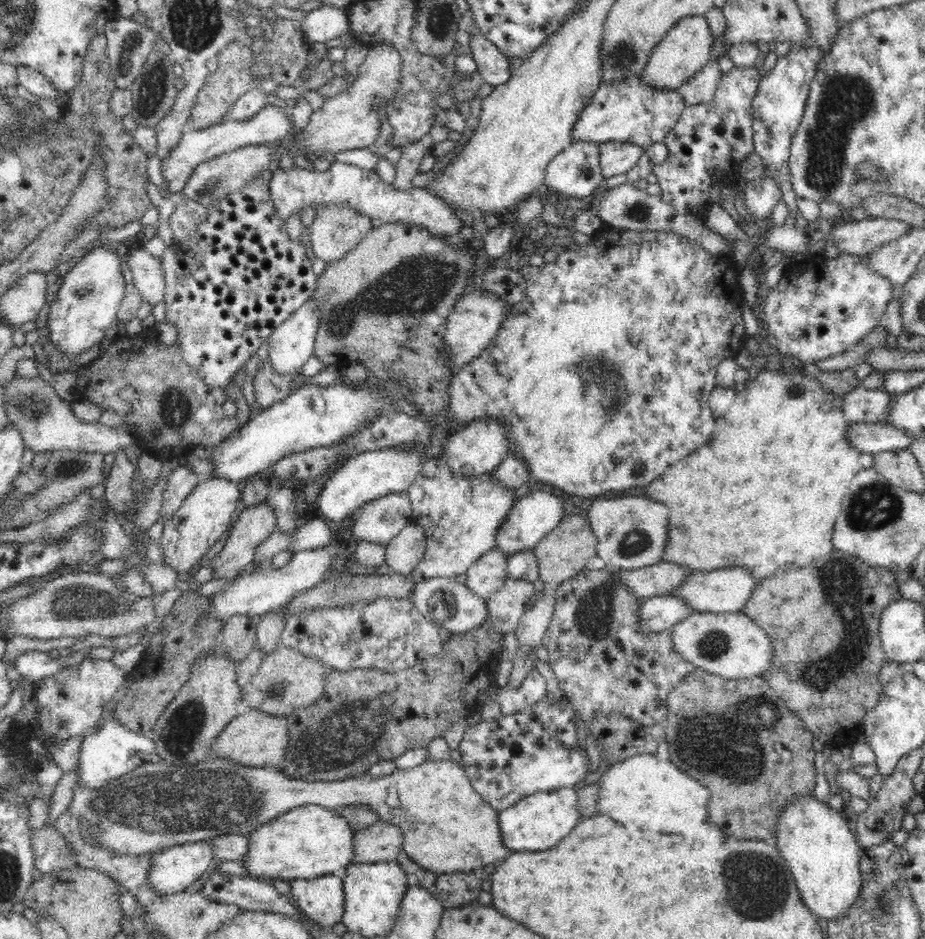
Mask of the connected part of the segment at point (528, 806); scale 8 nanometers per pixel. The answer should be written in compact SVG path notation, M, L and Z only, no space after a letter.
M574 787L558 790L544 790L522 798L506 810L499 811L498 825L502 841L509 852L521 850L546 850L556 846L580 820L578 812L577 791Z

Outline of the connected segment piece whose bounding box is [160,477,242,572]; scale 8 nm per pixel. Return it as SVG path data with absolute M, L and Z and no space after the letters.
M210 477L200 481L184 504L165 520L160 546L164 550L162 564L178 572L189 572L198 567L200 559L222 538L228 530L232 515L241 500L242 485L226 478Z

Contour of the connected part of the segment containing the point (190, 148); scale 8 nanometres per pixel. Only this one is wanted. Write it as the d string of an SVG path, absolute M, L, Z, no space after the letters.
M266 103L262 110L258 111L252 118L232 121L224 120L215 125L210 125L205 129L190 130L187 129L180 140L179 146L170 153L166 160L162 161L162 175L170 187L172 199L176 200L176 196L182 194L182 190L188 182L189 176L194 172L194 169L203 162L211 158L220 156L224 153L230 153L237 149L242 149L246 146L254 146L256 144L275 144L283 139L294 129L293 121L286 114L284 106L278 107L274 104Z

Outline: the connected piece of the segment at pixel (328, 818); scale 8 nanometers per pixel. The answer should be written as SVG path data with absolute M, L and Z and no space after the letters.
M304 804L250 832L250 850L242 863L252 878L264 881L278 878L290 882L332 875L338 868L347 867L352 862L354 834L350 823L338 811Z

